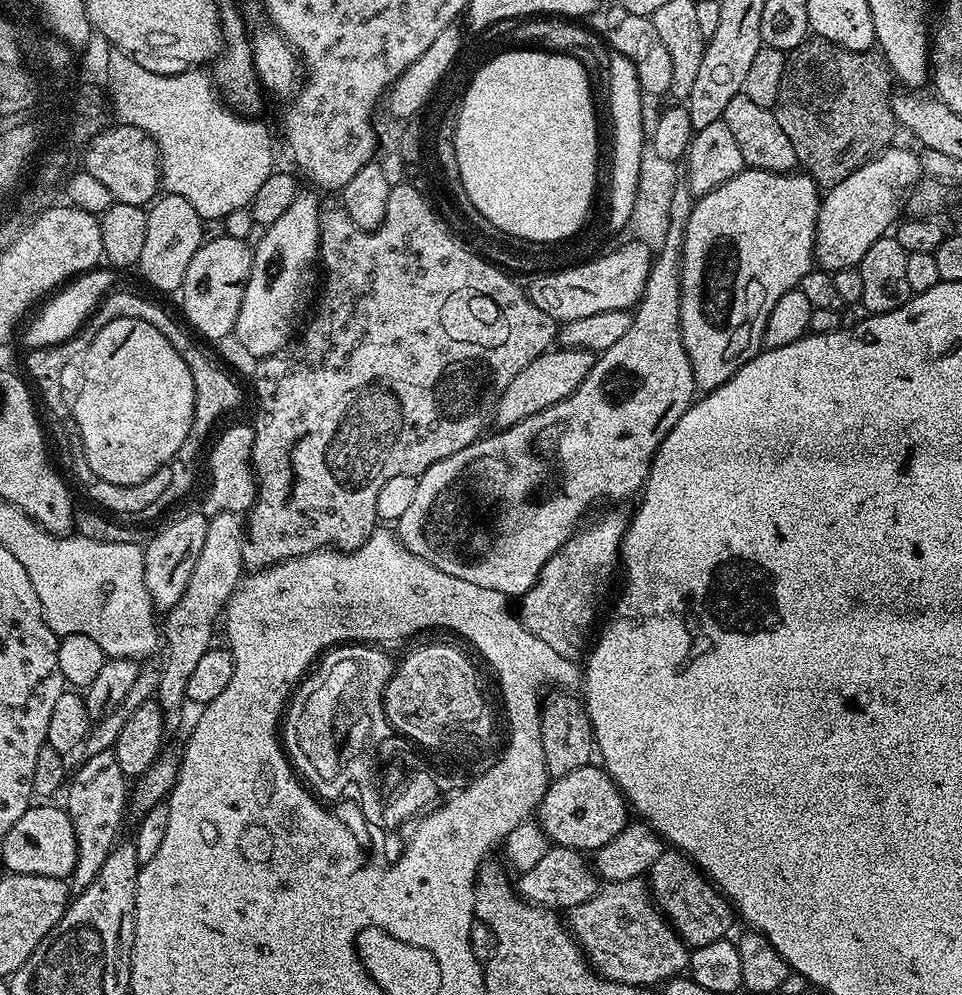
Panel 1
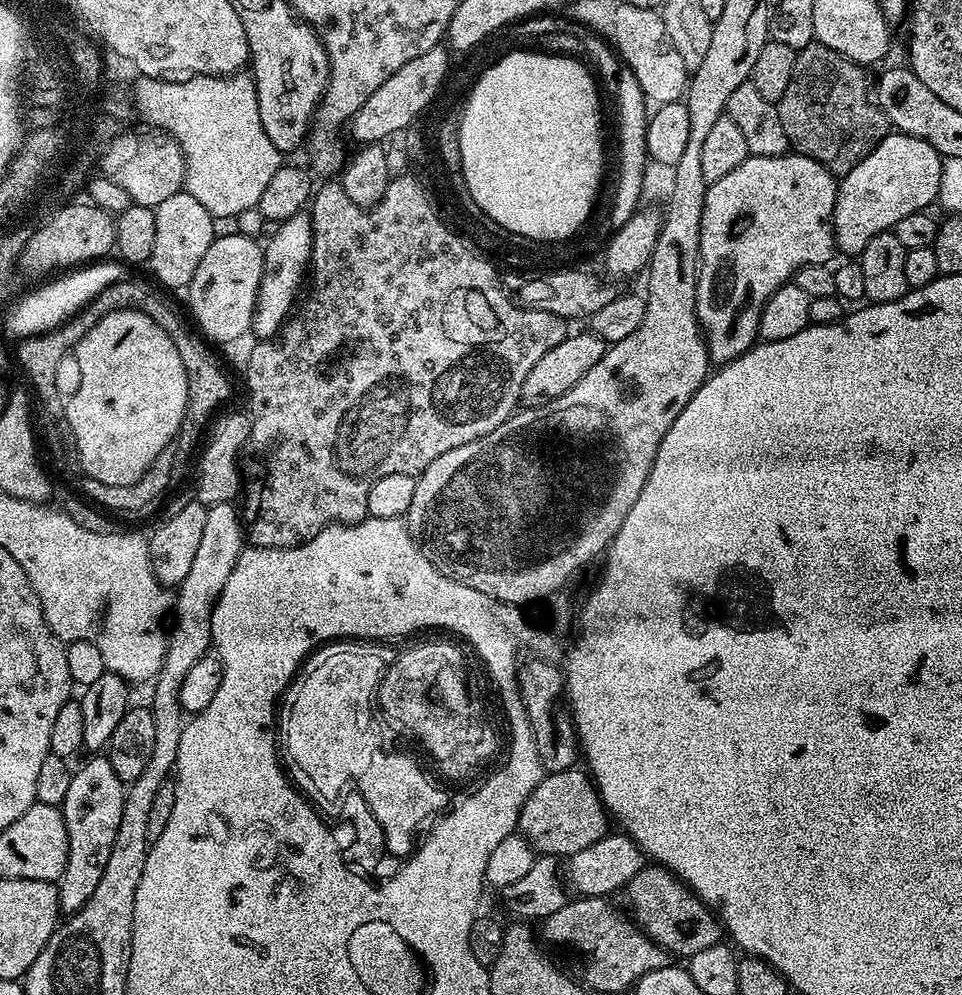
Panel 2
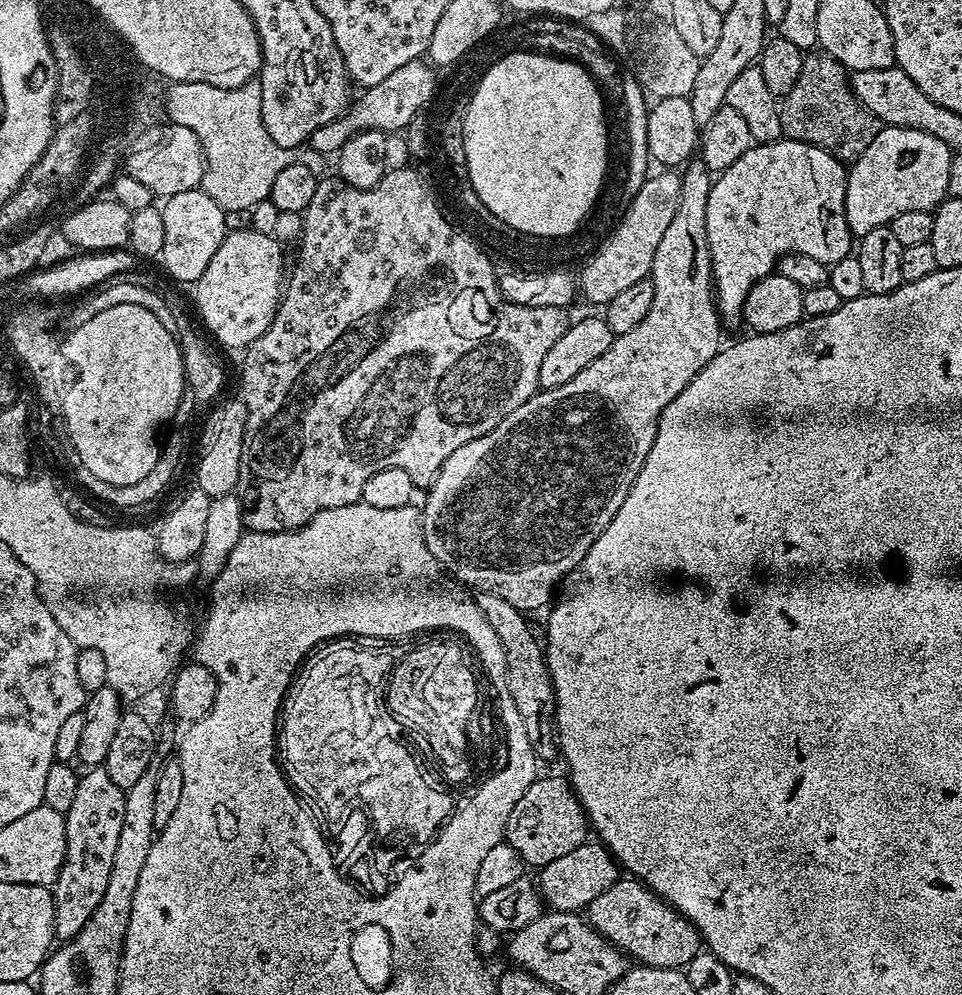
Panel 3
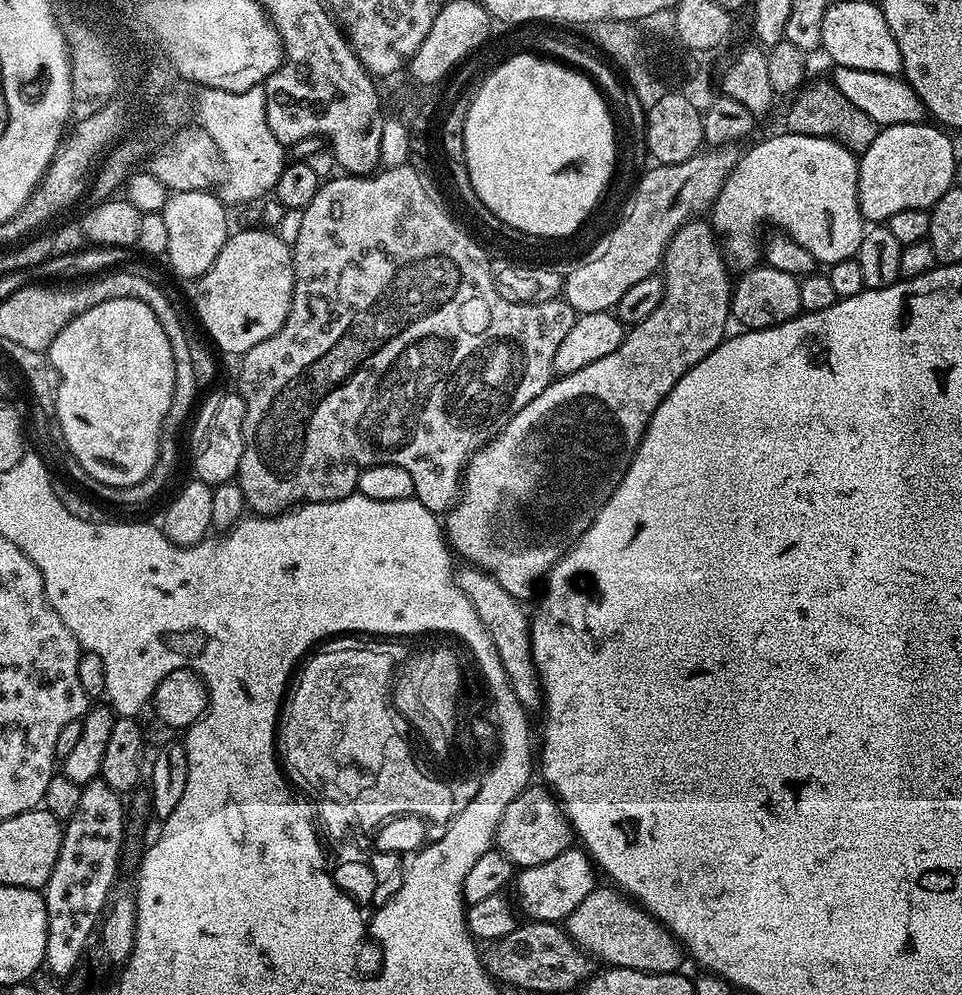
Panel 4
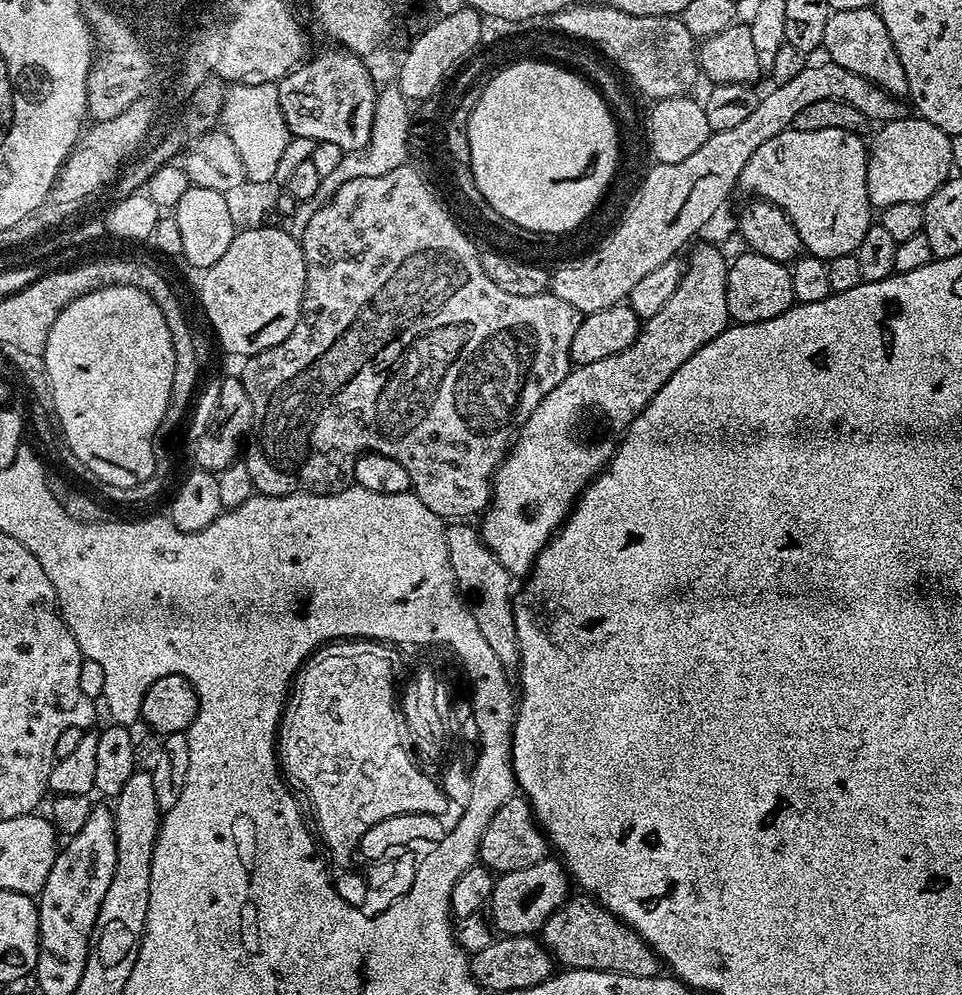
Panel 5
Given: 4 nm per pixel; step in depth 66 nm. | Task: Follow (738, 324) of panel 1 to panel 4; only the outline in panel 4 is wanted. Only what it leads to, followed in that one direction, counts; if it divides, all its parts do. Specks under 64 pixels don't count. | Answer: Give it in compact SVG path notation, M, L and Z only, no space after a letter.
M785 131L784 136L772 136L769 140L760 140L748 153L741 155L737 159L734 170L726 178L726 182L722 186L722 190L718 194L718 198L712 201L710 209L710 224L715 234L722 241L723 251L726 253L727 259L733 264L737 264L737 269L747 270L753 267L755 258L758 256L758 248L756 252L756 235L760 232L760 224L773 224L773 229L779 230L783 235L789 236L794 242L798 242L798 246L806 246L806 250L810 250L810 254L814 254L814 258L824 266L831 266L839 260L851 260L855 257L856 251L862 246L862 238L866 231L866 221L864 215L860 212L858 206L858 190L856 183L858 182L858 166L860 161L857 153L851 152L845 144L839 144L837 140L830 138L822 138L821 136L803 136L802 134L794 134Z

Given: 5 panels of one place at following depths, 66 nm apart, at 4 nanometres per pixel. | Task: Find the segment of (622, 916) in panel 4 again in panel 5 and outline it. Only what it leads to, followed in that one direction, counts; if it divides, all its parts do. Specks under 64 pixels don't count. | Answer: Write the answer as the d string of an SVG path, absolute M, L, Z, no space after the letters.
M587 894L573 895L545 922L542 929L542 943L557 961L561 960L565 969L585 968L599 972L617 972L634 978L650 978L661 975L662 961L649 944L640 937L629 924L623 924L613 912L602 907Z

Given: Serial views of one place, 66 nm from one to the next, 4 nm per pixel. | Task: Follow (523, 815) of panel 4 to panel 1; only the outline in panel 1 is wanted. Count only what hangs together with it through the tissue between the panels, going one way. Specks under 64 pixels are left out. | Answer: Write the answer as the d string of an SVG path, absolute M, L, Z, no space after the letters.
M595 763L582 766L578 770L570 770L570 774L562 774L561 776L555 777L555 779L553 779L551 783L549 783L548 789L546 790L546 794L542 798L540 802L540 807L538 809L538 823L540 829L542 829L544 833L546 833L549 841L551 841L551 843L555 845L555 847L575 848L576 851L585 854L595 853L596 849L601 848L602 846L606 846L606 842L610 842L610 838L614 838L614 834L618 834L619 832L621 832L621 830L623 830L623 828L626 827L629 822L630 809L628 806L628 801L625 800L623 794L620 793L620 787L613 782L612 777L604 771L603 767L597 766Z

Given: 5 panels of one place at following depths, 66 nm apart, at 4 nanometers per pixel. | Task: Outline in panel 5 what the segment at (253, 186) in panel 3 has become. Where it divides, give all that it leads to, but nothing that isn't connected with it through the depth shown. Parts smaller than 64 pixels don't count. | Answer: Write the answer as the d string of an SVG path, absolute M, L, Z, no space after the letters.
M232 84L230 90L223 93L220 108L219 123L222 131L234 144L234 150L242 160L245 177L258 183L271 181L277 169L278 158L290 137L278 106L276 84Z

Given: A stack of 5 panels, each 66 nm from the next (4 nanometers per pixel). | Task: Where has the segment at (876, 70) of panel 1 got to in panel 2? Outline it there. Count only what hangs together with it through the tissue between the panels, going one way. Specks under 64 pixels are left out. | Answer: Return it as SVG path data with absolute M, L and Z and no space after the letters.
M815 42L799 49L794 62L794 74L790 78L790 86L786 86L786 94L776 104L778 118L782 118L782 130L786 130L789 145L799 155L814 158L822 167L827 168L833 176L845 176L878 142L882 142L890 134L890 125L886 114L876 104L870 91L870 76L863 67L848 60L842 54L830 50L830 46L822 46Z

